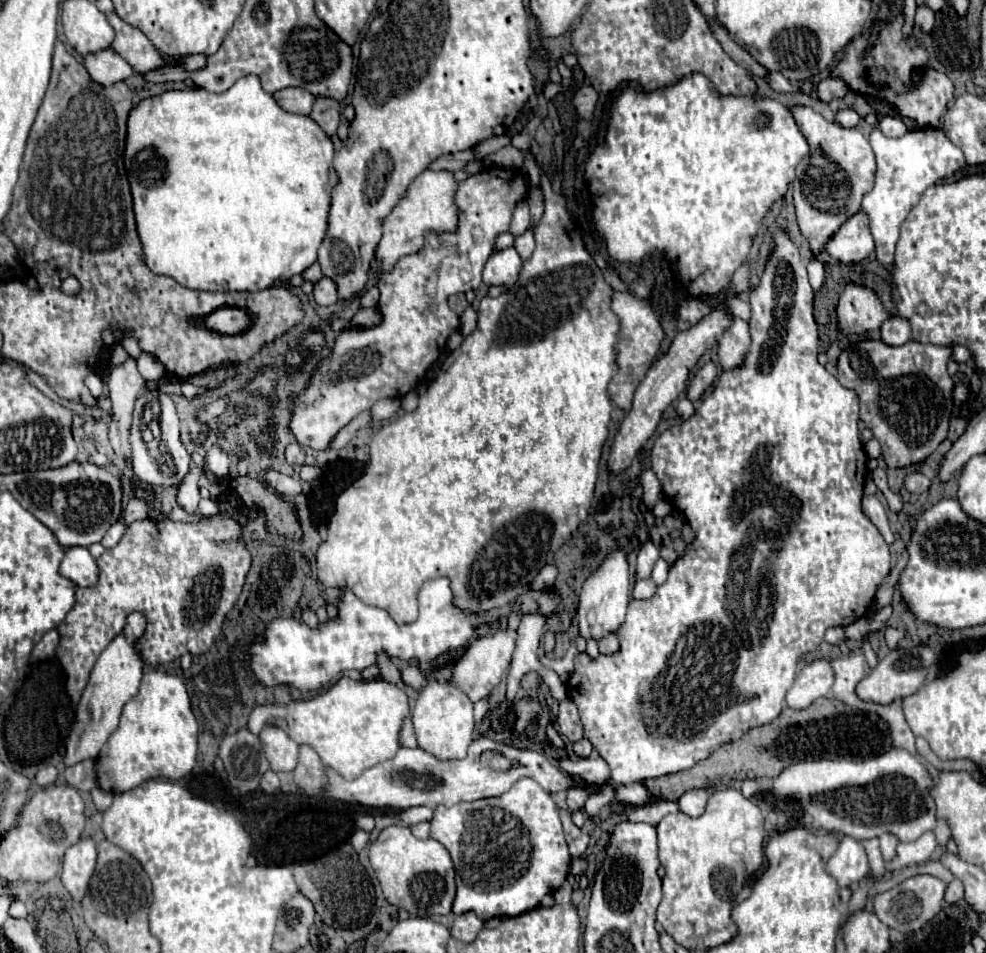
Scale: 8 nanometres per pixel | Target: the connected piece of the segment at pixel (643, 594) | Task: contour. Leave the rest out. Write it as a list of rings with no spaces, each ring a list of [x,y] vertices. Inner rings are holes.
[[[643,579],[643,581],[637,581],[637,583],[635,583],[635,587],[633,587],[633,597],[635,597],[635,599],[647,599],[647,597],[651,597],[655,591],[657,591],[657,585],[653,583],[653,579]]]

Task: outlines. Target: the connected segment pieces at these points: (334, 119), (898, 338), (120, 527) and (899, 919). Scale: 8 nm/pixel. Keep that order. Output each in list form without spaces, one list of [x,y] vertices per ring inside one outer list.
[[[317,97],[313,111],[309,115],[329,137],[337,133],[339,127],[339,103],[327,97]]]
[[[889,317],[881,325],[881,341],[891,347],[905,345],[911,339],[911,327],[901,317]]]
[[[119,519],[115,525],[111,525],[111,529],[109,529],[107,535],[103,537],[101,545],[103,545],[103,547],[115,547],[115,545],[119,543],[119,539],[123,537],[125,531],[127,531],[127,525],[123,523],[123,519]]]
[[[915,875],[915,877],[899,883],[897,887],[877,895],[873,901],[873,907],[875,907],[877,917],[891,929],[913,933],[913,931],[919,931],[927,921],[931,921],[941,911],[945,889],[947,889],[947,885],[933,875]]]

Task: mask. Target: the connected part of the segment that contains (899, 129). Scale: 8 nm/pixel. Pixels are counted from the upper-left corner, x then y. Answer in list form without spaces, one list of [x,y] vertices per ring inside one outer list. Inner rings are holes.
[[[891,115],[881,117],[881,121],[879,121],[877,127],[887,137],[903,137],[907,133],[907,125],[899,117],[891,117]]]

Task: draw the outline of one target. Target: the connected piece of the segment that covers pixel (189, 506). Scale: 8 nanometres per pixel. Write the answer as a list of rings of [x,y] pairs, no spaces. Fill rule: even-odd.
[[[194,465],[189,469],[189,473],[181,479],[181,483],[177,485],[175,503],[179,507],[183,507],[189,515],[197,515],[199,513],[199,502],[201,499],[199,479],[204,475],[203,469],[203,466]]]

